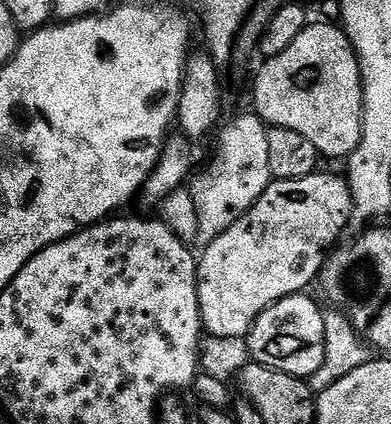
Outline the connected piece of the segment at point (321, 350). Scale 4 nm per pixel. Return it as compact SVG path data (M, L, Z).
M302 292L281 298L255 319L247 335L248 357L252 361L306 380L325 363L325 314L317 307L318 299L308 298L308 296L308 293Z

